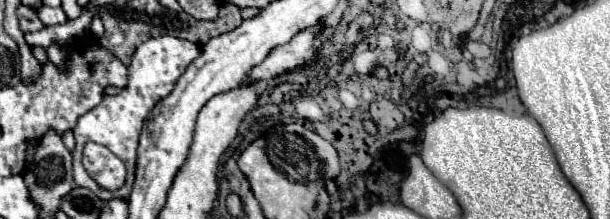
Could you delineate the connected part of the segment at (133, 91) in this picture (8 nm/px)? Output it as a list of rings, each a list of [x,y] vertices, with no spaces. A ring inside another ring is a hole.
[[[159,36],[159,38],[149,38],[147,42],[143,42],[129,66],[129,82],[127,86],[117,94],[117,96],[103,96],[103,102],[99,106],[95,106],[93,110],[89,110],[87,114],[83,114],[75,126],[75,148],[73,148],[73,178],[77,186],[89,188],[93,190],[101,200],[109,202],[111,198],[119,198],[119,200],[127,200],[133,188],[133,180],[135,180],[135,156],[137,156],[137,144],[139,144],[139,134],[143,130],[145,120],[149,118],[149,112],[153,110],[153,106],[163,100],[167,94],[171,94],[171,90],[175,88],[175,82],[179,80],[179,76],[183,74],[183,70],[201,54],[201,48],[195,46],[195,42],[187,42],[175,36]],[[87,142],[95,142],[101,144],[105,148],[109,148],[117,158],[123,160],[125,168],[127,168],[127,182],[123,188],[119,188],[117,192],[109,192],[105,188],[101,188],[99,184],[95,184],[95,180],[83,170],[81,164],[81,152],[83,146]]]

